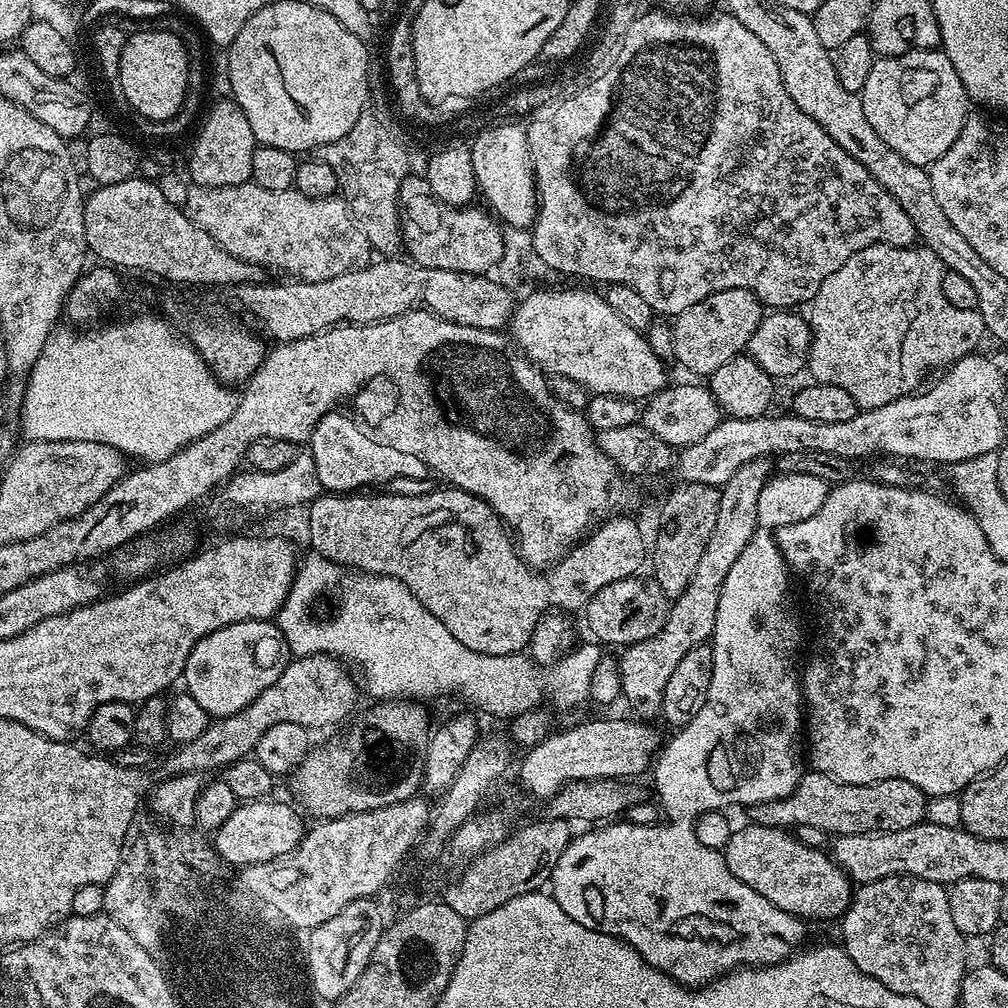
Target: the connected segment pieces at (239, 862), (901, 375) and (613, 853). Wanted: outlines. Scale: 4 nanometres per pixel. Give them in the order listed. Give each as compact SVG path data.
M276 798L241 803L234 810L234 814L230 814L230 818L226 818L226 822L222 822L222 826L215 829L214 847L218 855L234 866L243 866L270 862L274 858L290 854L300 845L306 824L300 821L301 813L289 804L279 804Z
M871 244L846 258L818 286L818 294L806 305L806 319L812 327L807 375L812 375L811 379L818 384L842 386L854 398L857 409L863 410L886 406L886 402L917 391L931 368L944 370L962 357L972 355L981 347L980 339L986 336L984 320L976 310L958 310L958 306L946 302L942 294L945 271L938 254L923 246L899 248L897 244Z
M604 822L593 828L596 828L593 832L584 832L581 836L580 833L573 835L572 840L562 850L562 856L552 867L550 895L556 899L558 906L562 906L562 910L566 910L566 914L570 914L570 918L574 918L574 922L578 922L578 926L586 926L590 930L598 930L602 934L610 934L614 938L626 941L630 947L638 950L638 954L642 954L646 962L650 962L650 966L654 966L659 972L665 972L681 986L710 984L717 976L723 976L725 972L731 972L733 968L741 966L780 964L805 943L803 942L805 921L799 916L791 916L786 910L778 910L778 906L774 906L774 902L766 902L766 898L762 898L758 890L750 890L746 882L738 882L738 878L734 878L734 874L730 874L726 866L723 851L715 852L702 846L702 842L698 842L698 838L690 834L675 836L671 827L660 832L660 836L656 836L656 824L634 825L627 822Z

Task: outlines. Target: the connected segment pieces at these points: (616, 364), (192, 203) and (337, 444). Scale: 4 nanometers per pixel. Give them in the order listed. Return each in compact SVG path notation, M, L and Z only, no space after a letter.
M560 288L557 292L532 292L521 304L519 301L513 307L511 328L510 336L516 347L541 372L553 372L553 377L572 379L589 393L620 396L622 399L644 402L665 387L666 365L647 344L645 333L630 326L630 322L618 318L618 314L610 310L610 306L599 291L583 292L580 288Z
M254 183L211 188L201 184L189 187L183 206L188 217L226 254L242 258L258 267L285 268L288 272L304 272L310 282L338 278L338 274L363 268L370 260L370 249L362 230L352 221L348 203L339 195L309 198L296 191L262 190Z
M333 410L323 415L312 428L308 439L308 449L313 454L316 472L325 491L348 494L365 489L362 488L364 486L389 485L396 477L422 479L429 475L428 467L420 458L403 453L394 446L374 442L353 417L348 418L340 412L343 411Z

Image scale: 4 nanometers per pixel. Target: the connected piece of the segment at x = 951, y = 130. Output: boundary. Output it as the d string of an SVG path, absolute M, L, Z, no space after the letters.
M919 48L901 56L877 59L876 65L870 70L870 78L866 78L866 86L858 95L866 114L866 122L874 126L878 138L882 138L890 150L906 158L906 162L920 168L928 168L938 158L942 158L950 146L954 146L970 115L970 101L966 86L962 86L962 78L958 78L958 70L954 70L950 58L943 50L935 48Z

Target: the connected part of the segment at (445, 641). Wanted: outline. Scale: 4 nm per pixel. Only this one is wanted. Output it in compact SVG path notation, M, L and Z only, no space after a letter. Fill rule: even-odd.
M319 554L311 555L312 556L306 557L305 560L303 557L303 559L299 561L296 576L292 579L292 588L288 591L288 596L285 598L284 604L281 606L278 613L280 632L284 636L285 642L288 643L288 651L293 657L319 656L321 654L325 656L335 656L337 660L343 662L345 665L351 666L357 673L360 671L361 674L364 675L364 684L368 687L369 694L376 696L372 698L375 698L377 701L391 700L393 698L424 698L420 696L436 696L440 692L457 692L458 695L465 696L468 700L473 700L478 707L485 708L485 710L492 716L509 716L509 718L515 718L522 714L526 714L532 709L539 709L541 705L544 704L542 702L547 696L552 696L553 702L560 708L572 708L575 704L580 704L583 700L587 701L589 699L588 691L592 685L594 670L598 666L598 662L602 659L602 652L600 652L602 651L602 648L599 643L591 642L592 644L584 644L581 648L576 649L573 647L571 651L559 661L558 667L555 669L557 672L554 673L553 676L548 673L551 671L537 666L527 655L524 654L513 654L510 656L478 654L474 650L470 650L470 646L462 646L462 642L458 642L458 638L454 638L454 634L450 634L450 630L446 630L446 626L442 626L442 622L438 622L438 618L434 618L434 614L430 614L430 610L426 610L426 606L422 606L422 602L418 602L418 598L415 594L398 578L394 578L393 576L379 576L373 572L357 572L355 570L349 570L340 567L338 564L332 563L332 561L326 559L325 556ZM320 592L329 592L330 595L336 596L336 613L334 613L329 620L315 620L315 618L312 617L312 603L319 598Z

